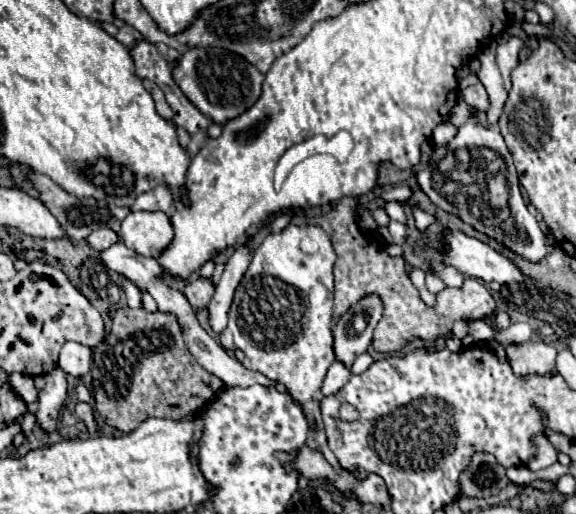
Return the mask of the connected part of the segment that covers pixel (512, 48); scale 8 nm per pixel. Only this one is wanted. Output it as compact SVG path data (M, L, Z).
M510 38L506 44L498 44L496 46L496 64L498 70L504 78L504 88L510 88L510 72L512 68L518 64L518 52L522 48L522 40L520 38Z

